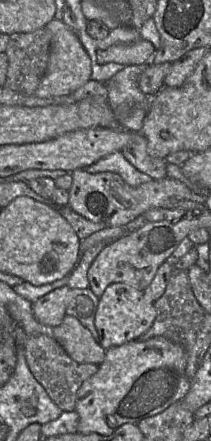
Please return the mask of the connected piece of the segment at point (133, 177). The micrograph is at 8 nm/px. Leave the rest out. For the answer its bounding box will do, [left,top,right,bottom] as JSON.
[84,152,152,186]

